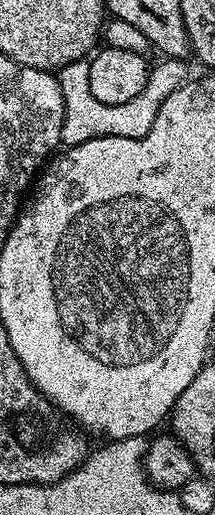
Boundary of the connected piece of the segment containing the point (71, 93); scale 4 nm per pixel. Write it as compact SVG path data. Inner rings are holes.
M168 57L160 60L162 63L152 64L147 85L143 85L139 97L131 97L123 105L103 105L103 101L95 101L91 97L91 90L85 91L85 67L89 64L88 58L75 61L71 65L61 68L59 78L61 80L61 92L63 93L63 129L61 130L61 142L66 148L74 147L80 143L86 143L99 137L131 137L142 139L155 125L155 117L159 109L163 109L163 101L175 93L190 78L188 62L185 59L171 59Z

